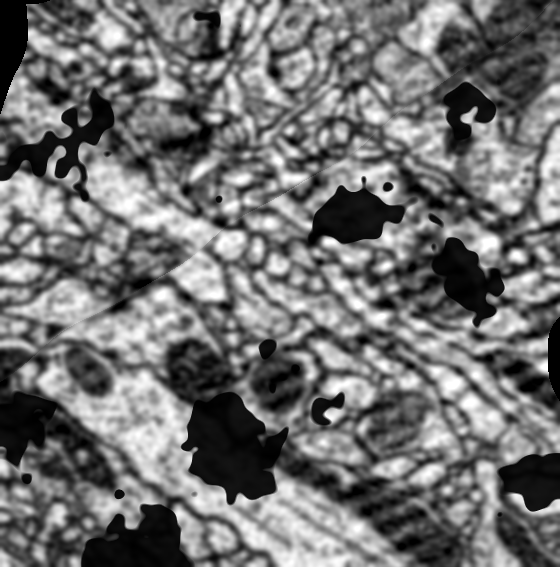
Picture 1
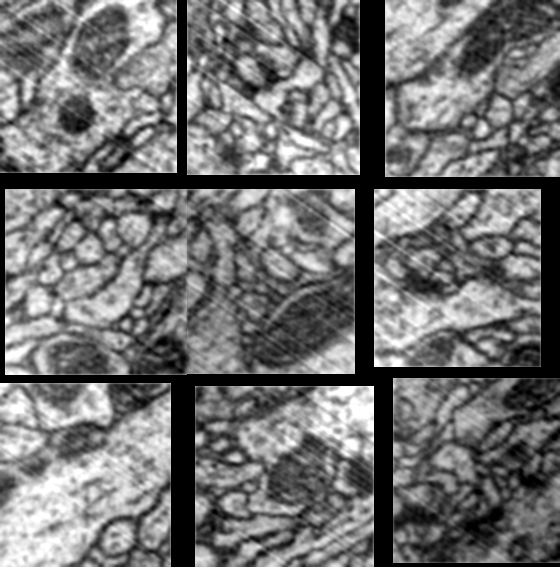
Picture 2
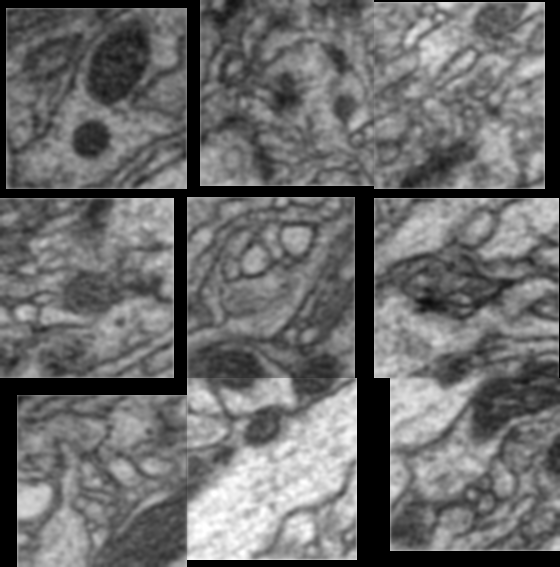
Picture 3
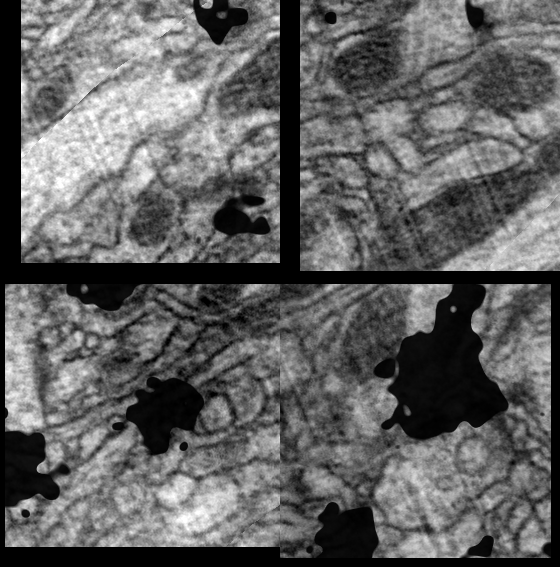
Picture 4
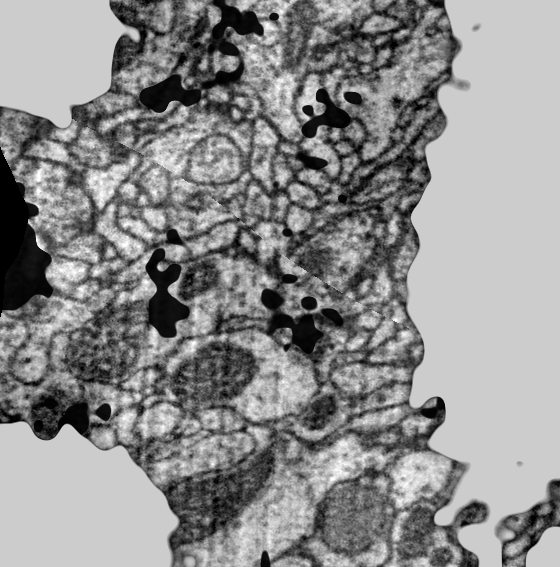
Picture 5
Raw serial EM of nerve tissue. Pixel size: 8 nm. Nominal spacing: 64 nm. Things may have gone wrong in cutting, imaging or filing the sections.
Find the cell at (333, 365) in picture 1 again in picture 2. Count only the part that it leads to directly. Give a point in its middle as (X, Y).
(16, 355)

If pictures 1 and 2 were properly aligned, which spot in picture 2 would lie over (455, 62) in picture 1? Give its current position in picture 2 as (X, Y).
(107, 55)

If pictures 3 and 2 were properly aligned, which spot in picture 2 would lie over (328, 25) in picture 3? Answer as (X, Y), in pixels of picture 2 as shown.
(301, 15)

